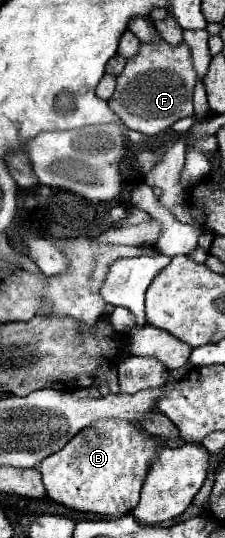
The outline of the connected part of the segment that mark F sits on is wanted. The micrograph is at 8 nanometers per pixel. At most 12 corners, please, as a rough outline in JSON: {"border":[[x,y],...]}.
{"border":[[182,41],[140,43],[110,97],[158,135],[190,117],[196,71]]}

